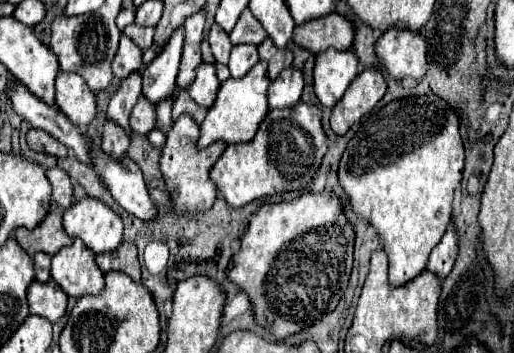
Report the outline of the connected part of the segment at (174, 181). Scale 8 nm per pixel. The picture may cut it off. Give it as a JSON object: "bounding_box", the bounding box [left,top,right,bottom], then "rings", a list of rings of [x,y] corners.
{"bounding_box":[161,115,225,211],"rings":[[[181,115],[175,121],[173,129],[167,133],[167,143],[163,145],[161,173],[171,191],[175,211],[207,211],[217,197],[217,187],[209,179],[209,171],[213,167],[213,161],[217,161],[219,155],[225,151],[225,143],[213,143],[205,149],[197,149],[197,139],[199,125],[195,125],[191,115]]]}

